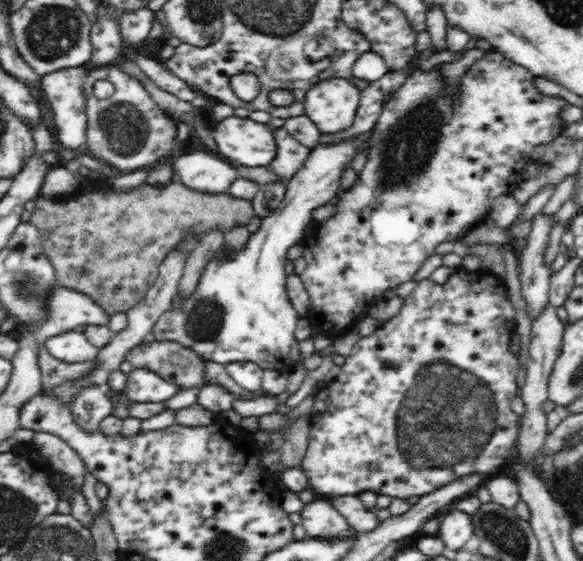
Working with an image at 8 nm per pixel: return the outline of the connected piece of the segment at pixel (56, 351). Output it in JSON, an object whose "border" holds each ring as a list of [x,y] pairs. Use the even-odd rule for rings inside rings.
{"border":[[[73,330],[49,337],[45,342],[50,355],[66,363],[94,360],[99,351],[98,347],[89,343],[84,332]]]}

